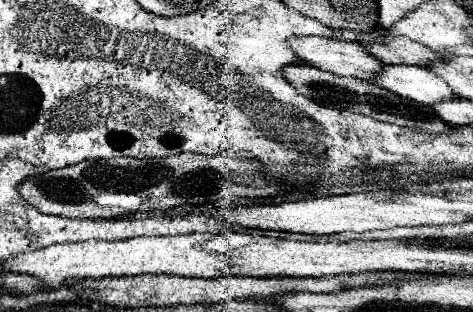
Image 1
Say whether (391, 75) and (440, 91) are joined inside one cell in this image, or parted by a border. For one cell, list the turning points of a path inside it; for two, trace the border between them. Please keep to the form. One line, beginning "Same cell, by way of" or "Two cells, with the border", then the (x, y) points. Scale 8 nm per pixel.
Same cell, by way of (417, 80)

